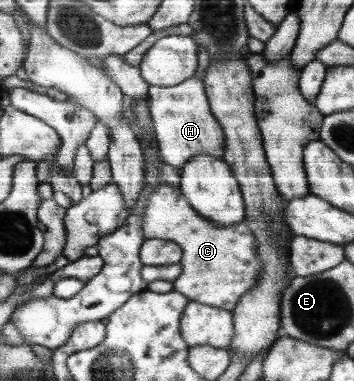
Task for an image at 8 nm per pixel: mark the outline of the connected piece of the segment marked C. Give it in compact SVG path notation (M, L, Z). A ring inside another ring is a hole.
M161 184L147 197L147 211L142 221L146 239L166 239L182 247L182 272L173 282L173 290L182 292L189 299L211 307L234 311L242 295L255 289L262 273L258 259L258 242L249 223L241 221L234 225L215 225L199 216L191 208L189 200L179 187Z

